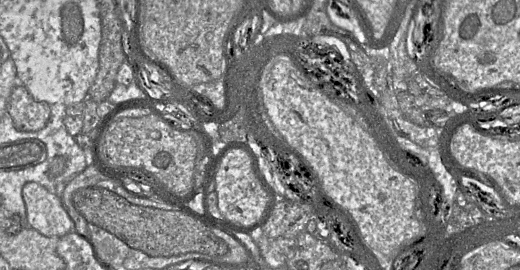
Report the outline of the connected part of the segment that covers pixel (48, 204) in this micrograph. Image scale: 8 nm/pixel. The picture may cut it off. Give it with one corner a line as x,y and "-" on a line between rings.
36,182
22,188
29,227
47,237
62,237
76,232
75,224
65,209
61,197

